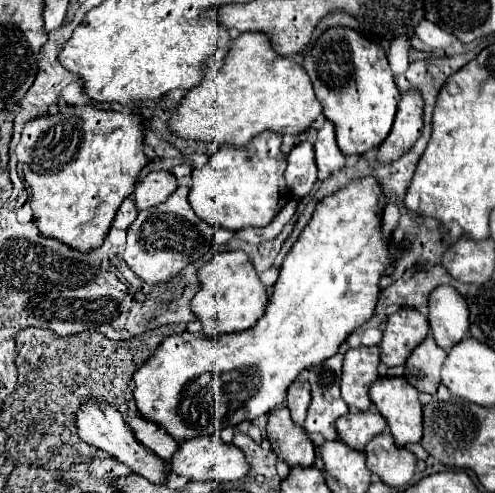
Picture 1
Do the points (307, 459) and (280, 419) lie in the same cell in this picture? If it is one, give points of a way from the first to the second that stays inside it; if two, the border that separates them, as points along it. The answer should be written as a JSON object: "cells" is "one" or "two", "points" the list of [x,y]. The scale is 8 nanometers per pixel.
{"cells":"one","points":[[308,447]]}

